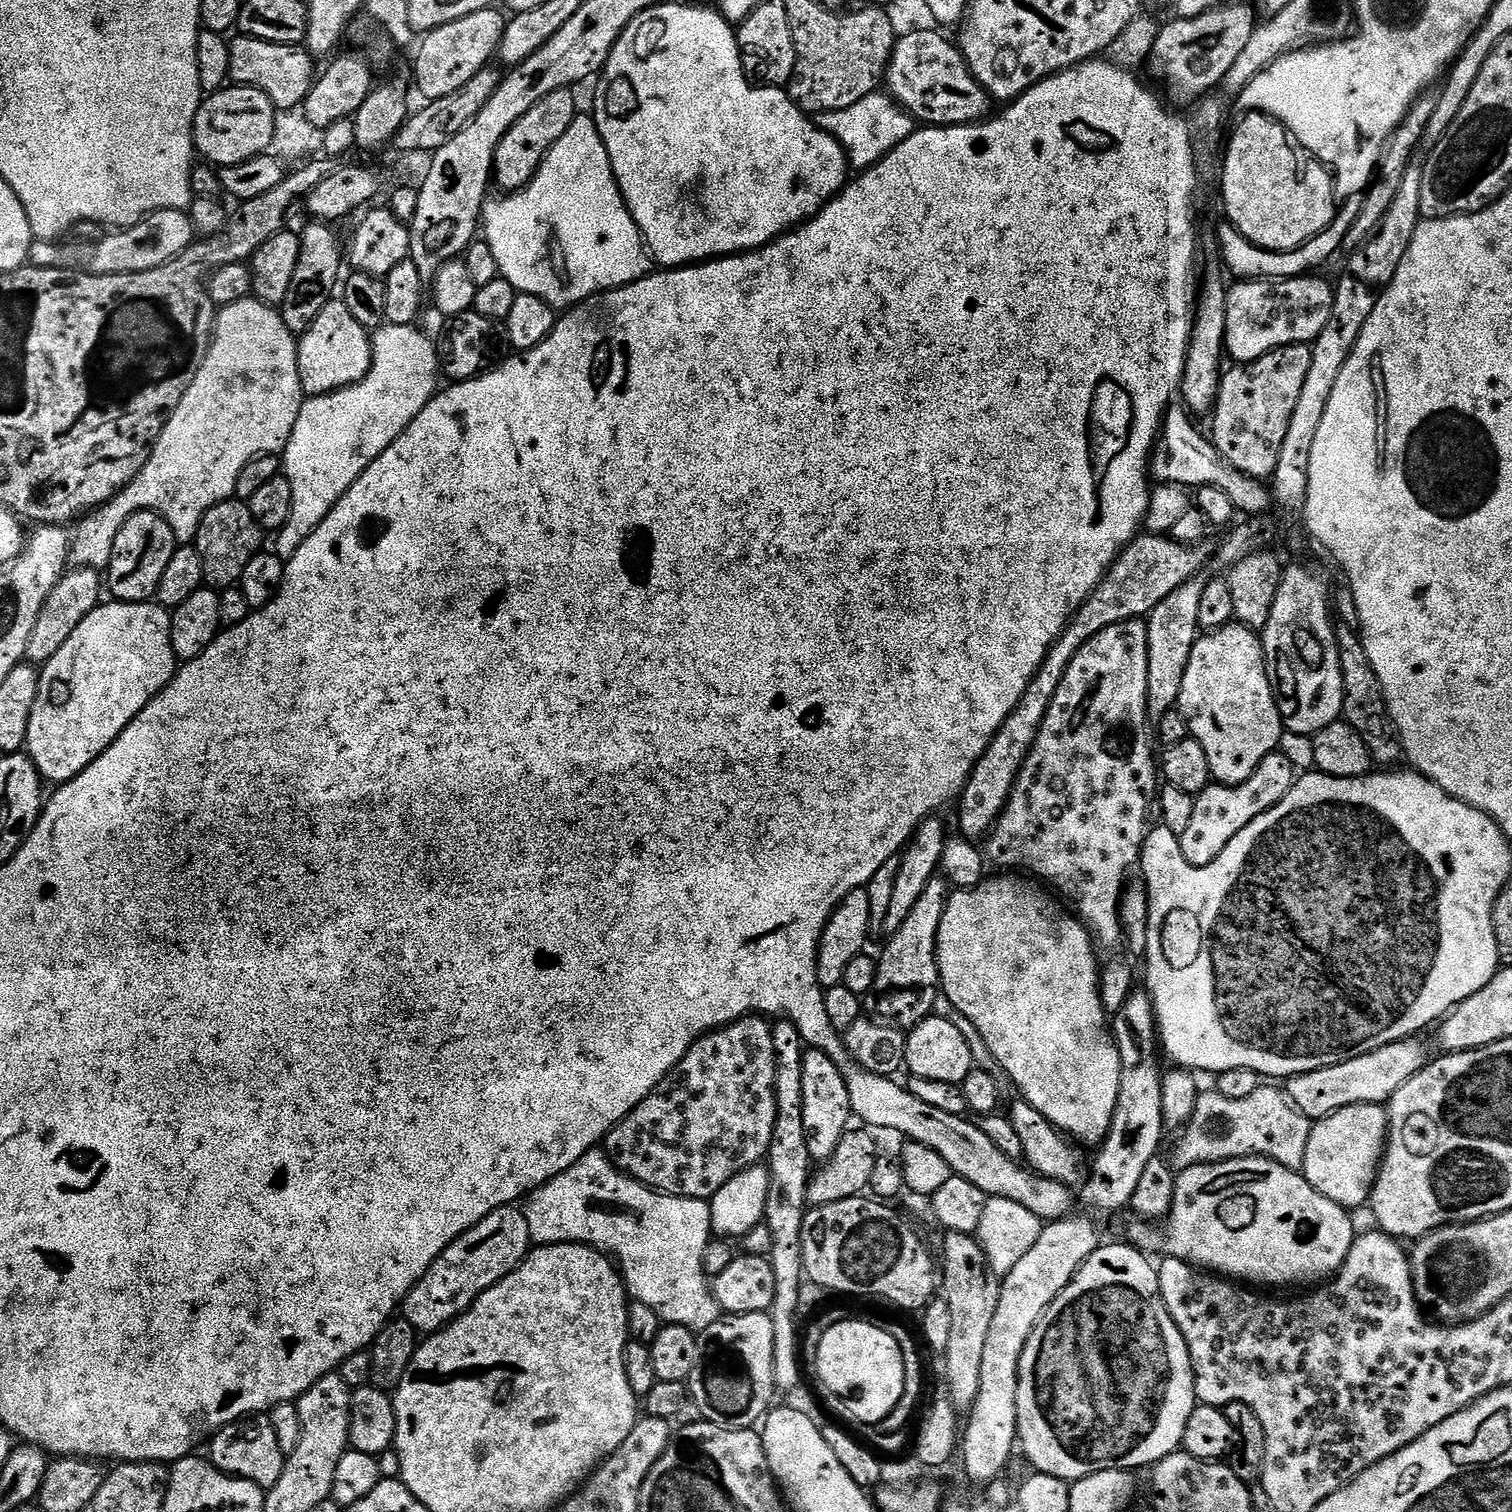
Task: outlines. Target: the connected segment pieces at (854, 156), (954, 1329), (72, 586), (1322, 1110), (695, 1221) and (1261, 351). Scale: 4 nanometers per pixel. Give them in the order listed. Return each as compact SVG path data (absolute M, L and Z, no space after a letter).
M877 90L862 102L846 106L846 110L819 113L818 127L841 145L853 169L863 170L872 168L887 152L906 142L914 131L914 120L890 95Z
M949 1232L944 1240L944 1264L942 1260L942 1296L950 1306L950 1339L942 1353L944 1376L948 1379L947 1399L956 1411L967 1413L978 1398L978 1382L982 1375L982 1349L994 1310L998 1310L1001 1277L990 1266L980 1241L975 1235L967 1236Z
M76 568L65 571L60 581L50 590L42 610L38 614L38 622L34 622L34 630L30 633L30 642L26 642L24 660L33 666L42 666L66 643L66 638L78 630L78 622L86 618L101 603L102 576L95 568Z
M1420 1038L1395 1040L1373 1052L1326 1066L1322 1070L1303 1072L1287 1077L1286 1095L1299 1112L1315 1122L1324 1120L1330 1114L1355 1104L1384 1104L1410 1078L1414 1078L1429 1063L1430 1056L1424 1053Z
M594 1147L586 1154L582 1154L582 1158L578 1158L578 1162L574 1162L574 1166L570 1166L565 1172L553 1178L553 1180L546 1181L541 1188L534 1189L527 1197L522 1211L526 1218L526 1226L530 1226L530 1238L533 1245L590 1244L593 1248L604 1253L605 1256L614 1258L615 1263L618 1265L618 1271L624 1278L624 1286L628 1289L629 1297L638 1302L646 1302L646 1306L650 1306L650 1310L654 1310L654 1314L658 1314L658 1318L664 1324L677 1324L683 1328L690 1328L693 1332L699 1334L703 1328L710 1326L715 1320L720 1319L722 1315L720 1307L716 1305L716 1299L712 1297L709 1277L704 1275L706 1246L708 1245L708 1241L713 1239L714 1236L712 1231L712 1206L708 1200L695 1200L694 1198L686 1198L685 1196L665 1196L662 1192L656 1192L653 1188L647 1188L645 1184L637 1182L633 1176L628 1176L625 1172L620 1171L608 1159L606 1153L599 1147Z
M1305 274L1291 278L1269 278L1266 280L1241 279L1228 289L1226 298L1226 334L1224 351L1229 361L1237 364L1249 364L1287 344L1307 344L1322 334L1326 322L1330 319L1330 310L1334 306L1334 288L1331 283L1319 280L1319 275Z

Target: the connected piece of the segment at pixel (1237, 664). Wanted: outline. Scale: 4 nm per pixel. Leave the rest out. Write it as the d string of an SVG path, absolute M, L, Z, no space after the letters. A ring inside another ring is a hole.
M1235 622L1213 632L1204 632L1190 650L1186 678L1182 678L1182 694L1178 710L1188 723L1191 739L1197 740L1206 750L1212 778L1218 784L1241 784L1254 774L1254 770L1271 752L1280 746L1280 736L1286 731L1280 721L1280 711L1268 681L1268 667L1264 661L1264 645L1257 633L1244 624Z

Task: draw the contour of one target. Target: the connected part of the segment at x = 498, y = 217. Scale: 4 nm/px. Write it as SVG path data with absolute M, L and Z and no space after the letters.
M578 114L574 122L570 122L570 130L554 142L527 188L499 198L501 200L489 199L484 205L482 239L490 246L494 262L498 262L500 276L510 282L517 293L542 298L553 310L567 310L611 288L624 288L638 282L653 271L654 261L640 228L624 204L606 146L591 115Z

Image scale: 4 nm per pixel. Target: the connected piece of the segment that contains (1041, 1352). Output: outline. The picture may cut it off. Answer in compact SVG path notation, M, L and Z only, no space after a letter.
M1105 1243L1103 1246L1097 1248L1094 1255L1076 1271L1076 1277L1064 1287L1062 1294L1058 1294L1058 1298L1054 1298L1054 1302L1042 1314L1038 1326L1034 1326L1034 1330L1022 1350L1022 1362L1018 1366L1018 1402L1016 1403L1018 1406L1018 1430L1016 1431L1016 1435L1018 1437L1019 1451L1021 1453L1024 1451L1025 1458L1033 1464L1031 1467L1035 1469L1035 1471L1041 1472L1042 1474L1050 1474L1054 1478L1062 1478L1069 1482L1081 1480L1090 1474L1098 1474L1102 1470L1122 1470L1126 1472L1129 1470L1137 1470L1136 1468L1145 1467L1144 1469L1147 1469L1149 1466L1157 1464L1159 1460L1166 1458L1171 1452L1177 1451L1177 1449L1183 1445L1184 1435L1186 1434L1186 1422L1190 1422L1190 1414L1198 1406L1196 1398L1196 1373L1192 1371L1192 1359L1188 1353L1186 1342L1174 1322L1174 1318L1170 1318L1170 1314L1164 1305L1164 1299L1160 1297L1160 1274L1157 1265L1155 1263L1151 1264L1151 1262L1148 1261L1149 1257L1135 1246L1129 1246L1127 1243L1124 1243L1125 1245L1107 1244L1108 1243Z

